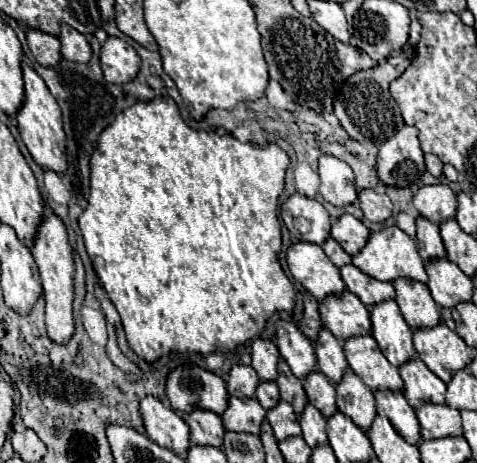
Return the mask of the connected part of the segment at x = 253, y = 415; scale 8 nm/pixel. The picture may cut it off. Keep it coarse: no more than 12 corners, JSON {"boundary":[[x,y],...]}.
{"boundary":[[232,396],[226,430],[258,434],[266,410],[256,398]]}

